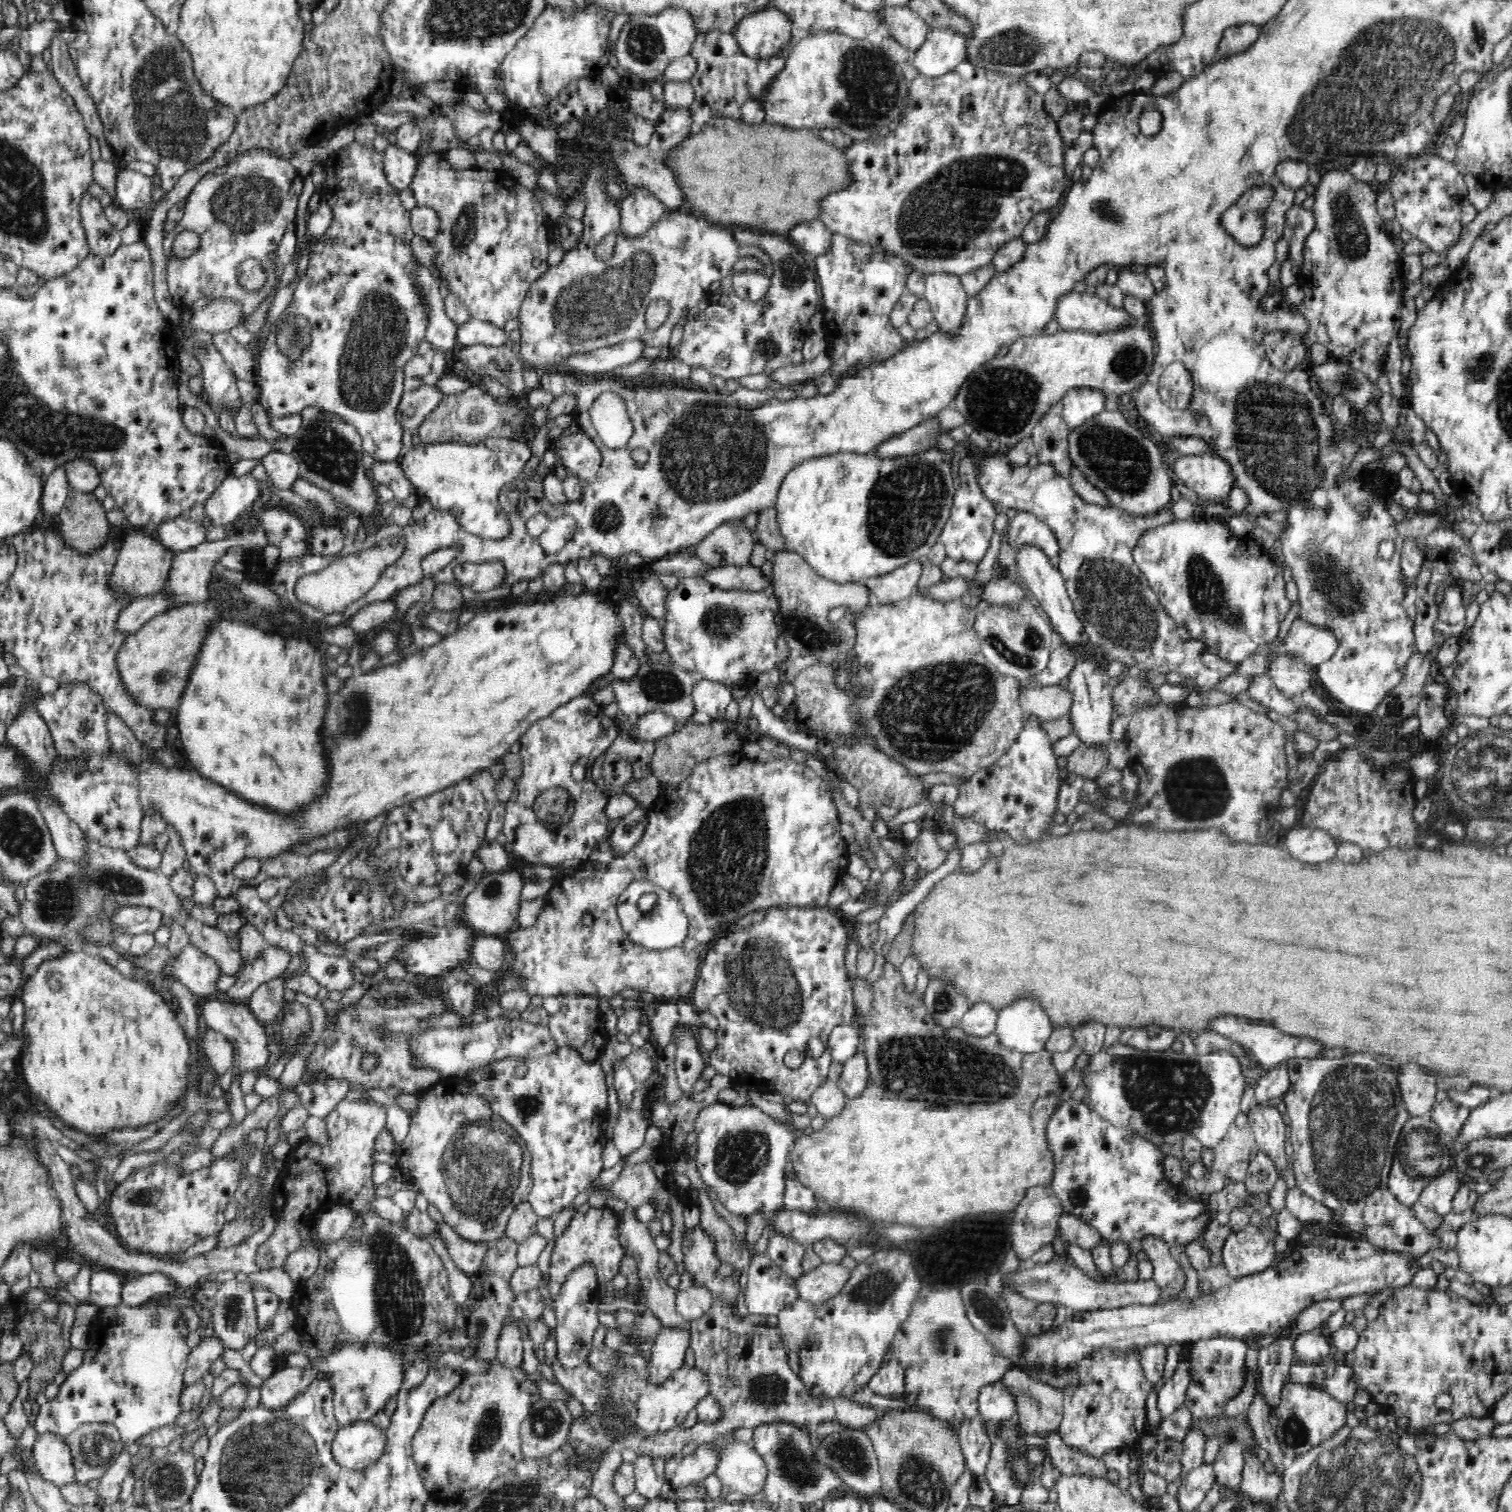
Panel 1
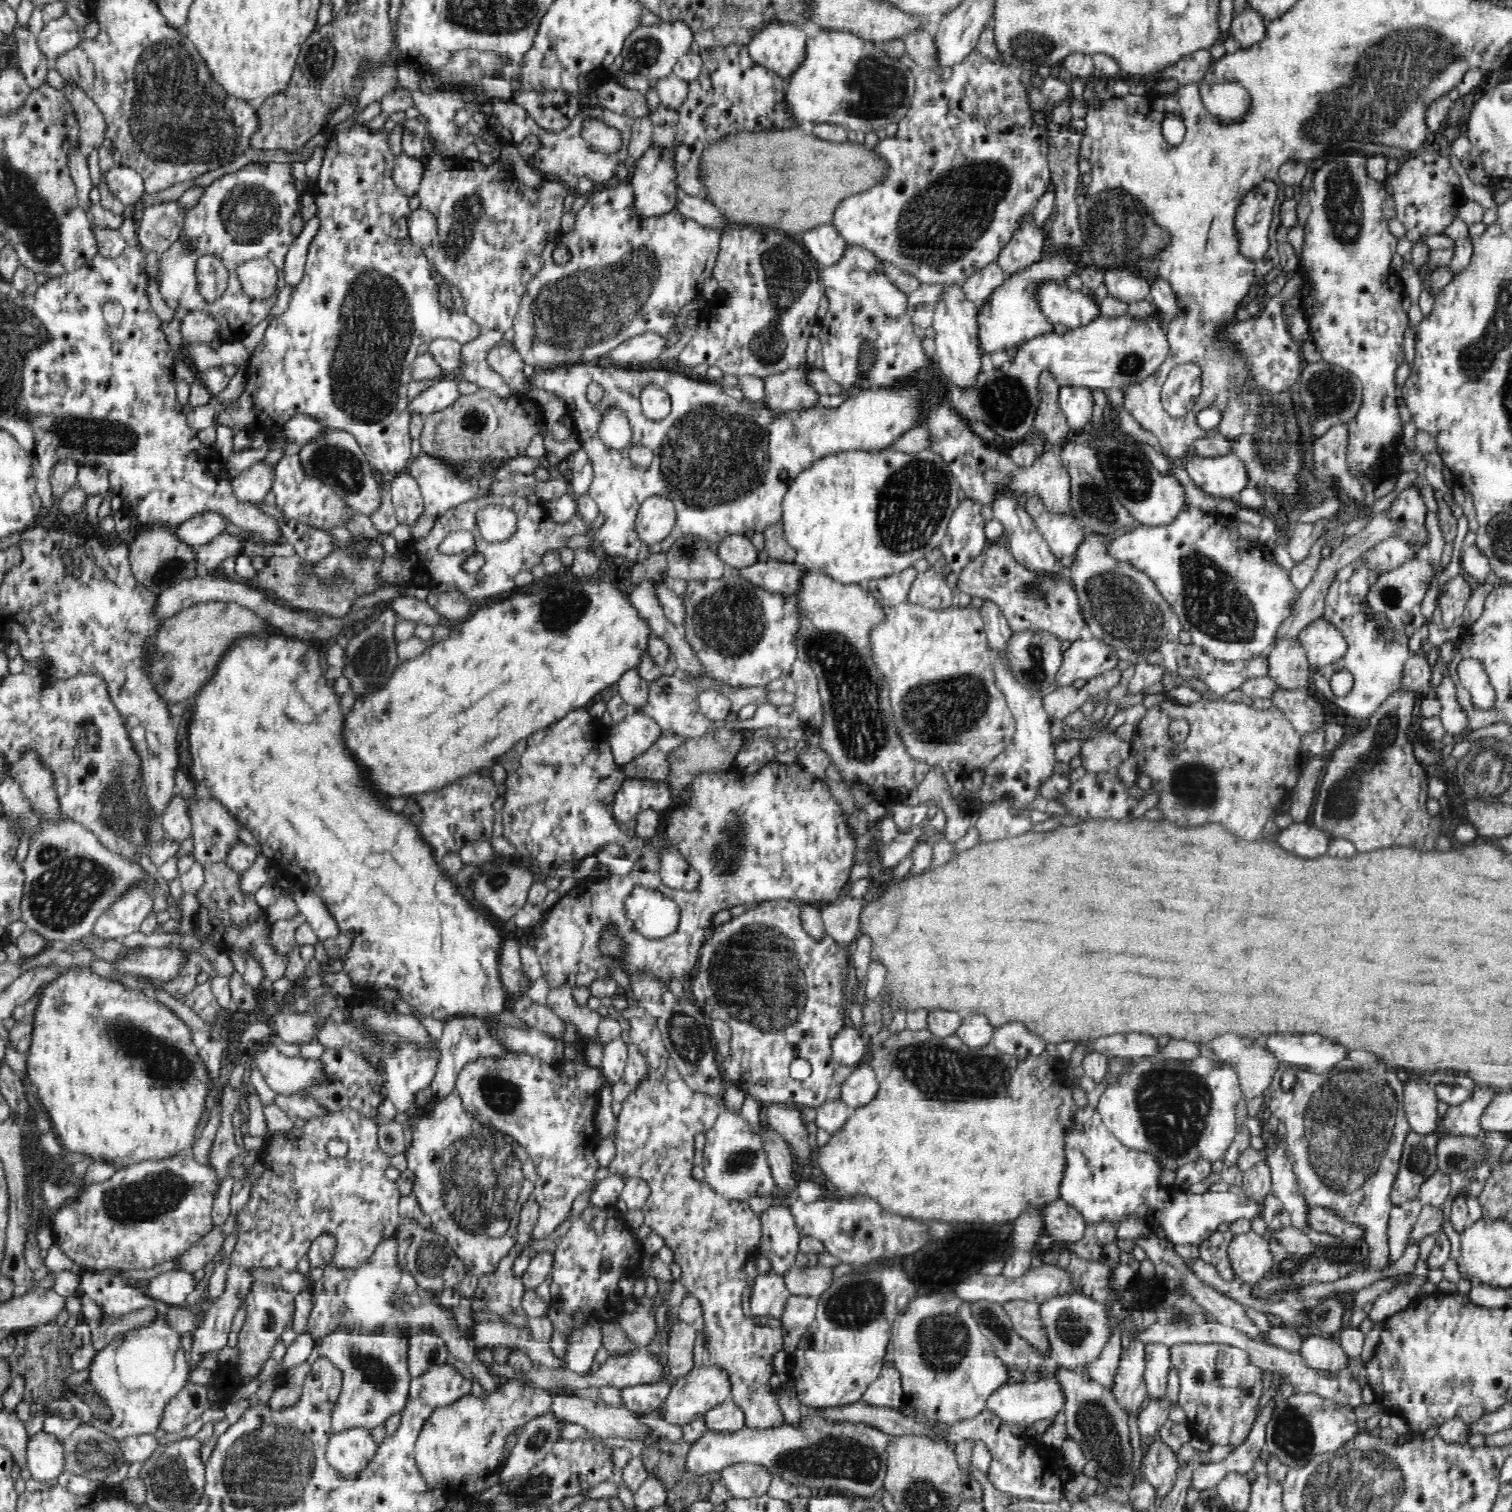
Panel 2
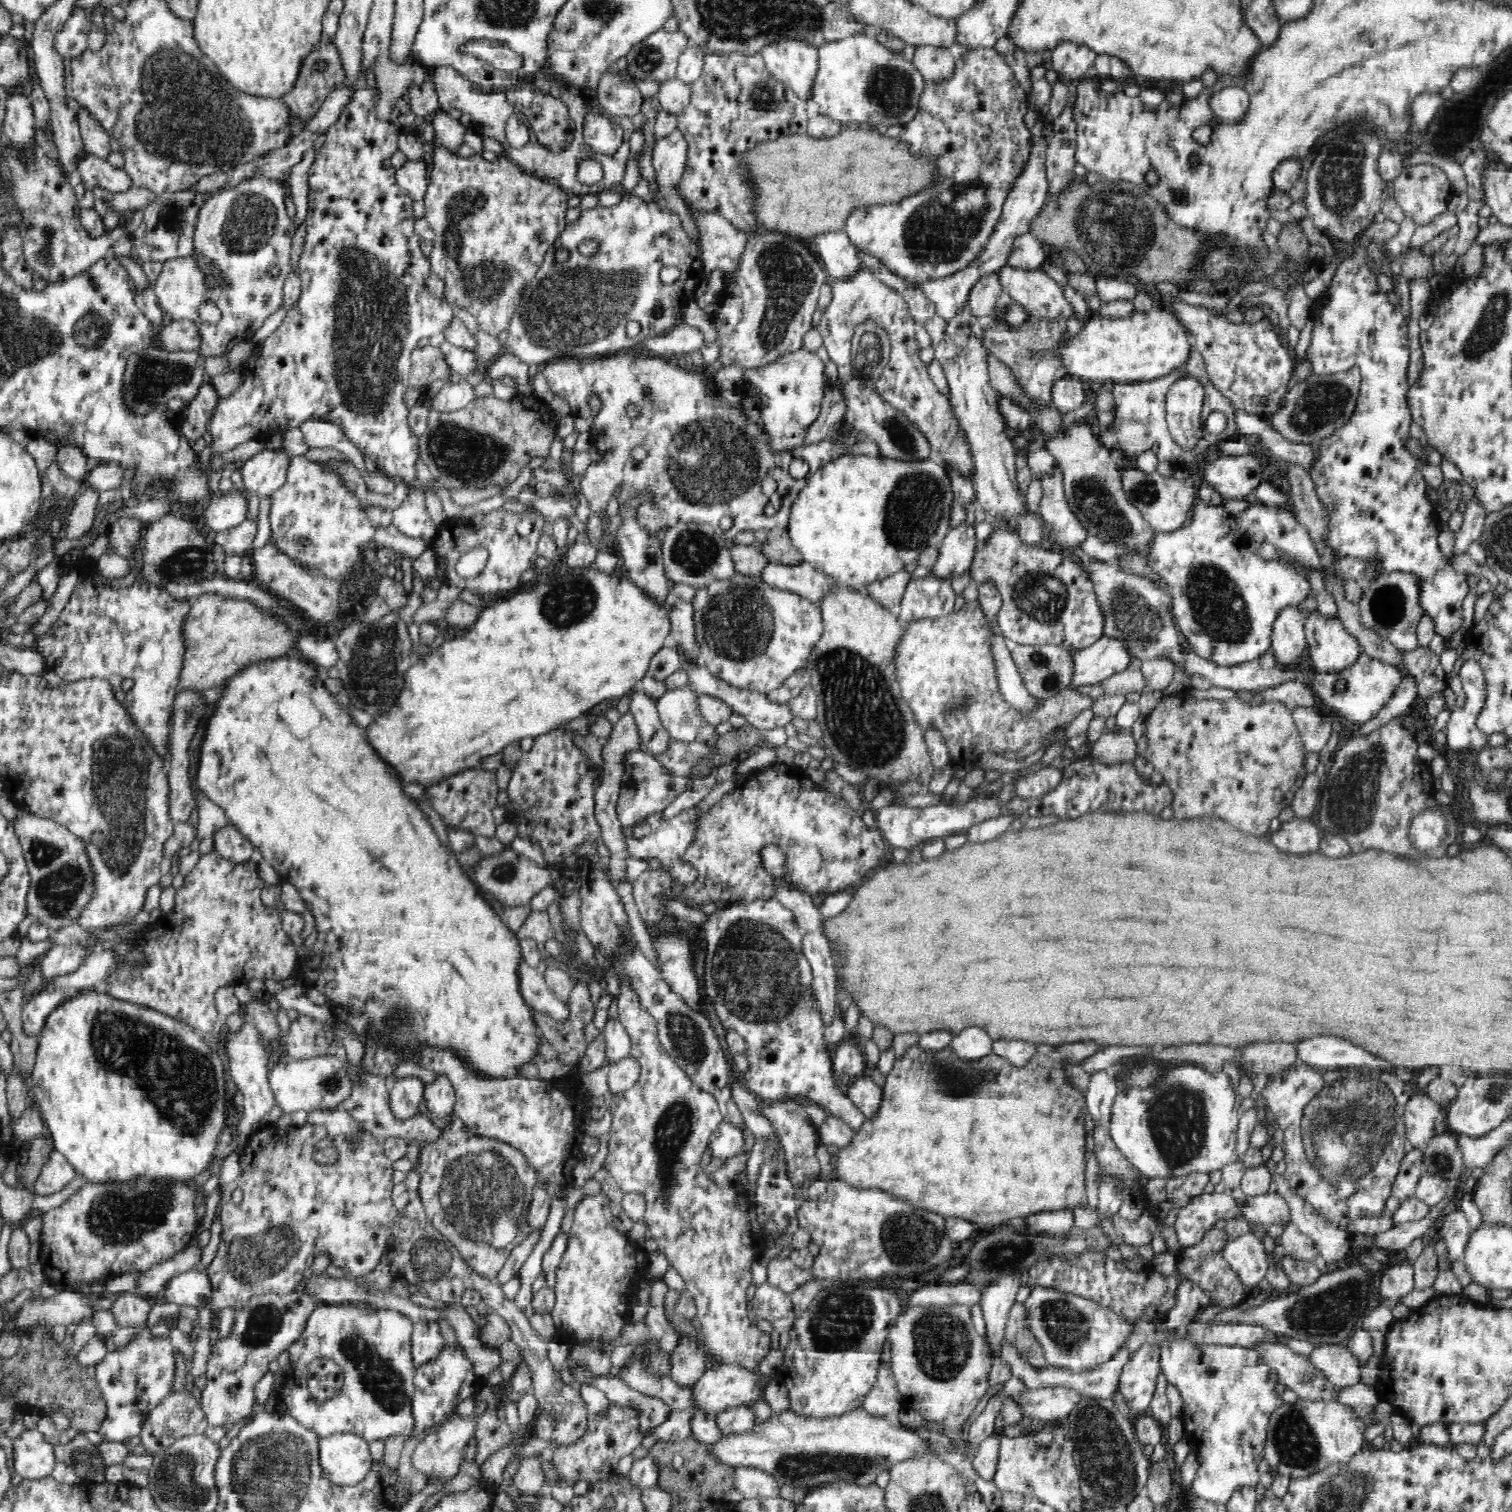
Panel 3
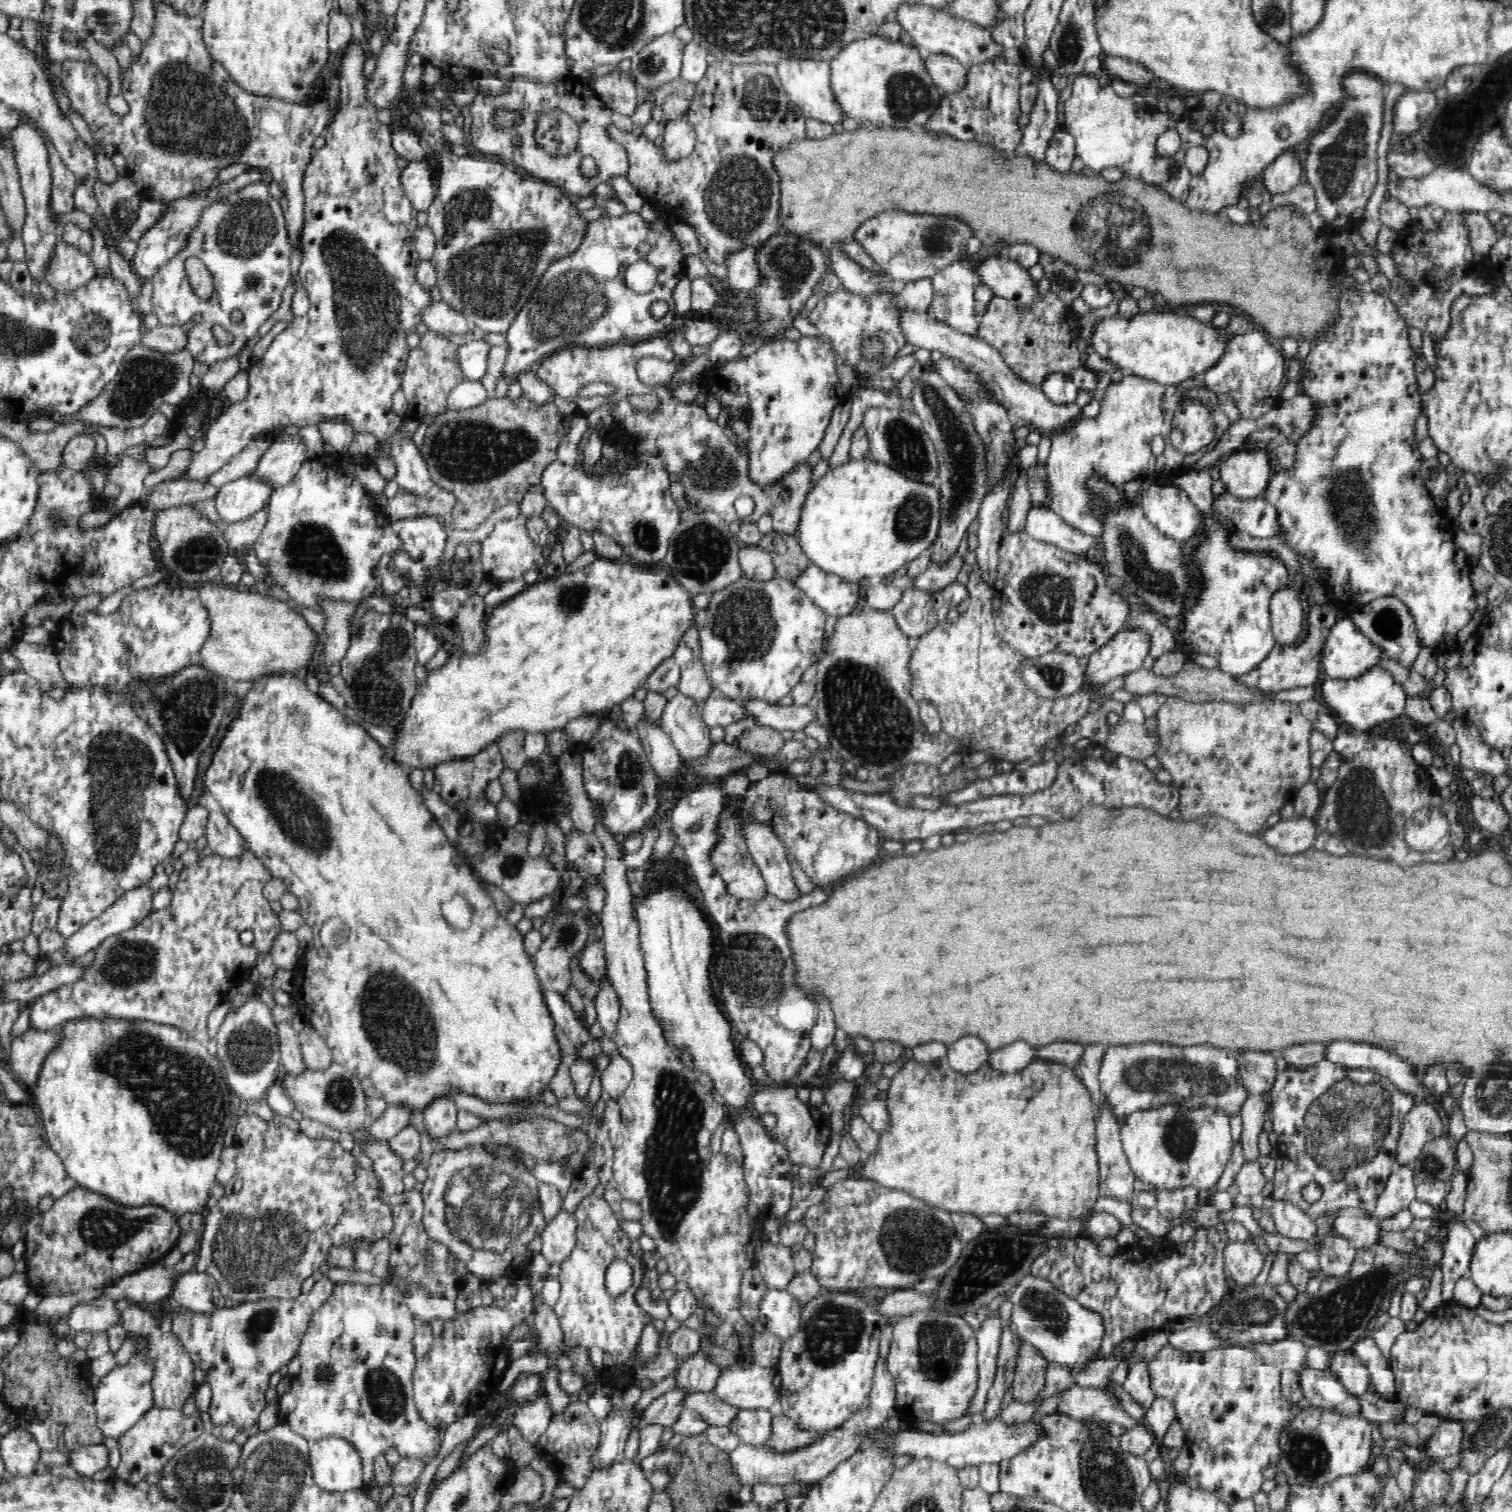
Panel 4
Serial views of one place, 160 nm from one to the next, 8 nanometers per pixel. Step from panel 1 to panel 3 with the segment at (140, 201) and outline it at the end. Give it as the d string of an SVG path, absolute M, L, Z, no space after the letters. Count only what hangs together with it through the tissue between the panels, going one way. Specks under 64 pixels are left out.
M86 154L78 162L78 174L80 182L91 188L104 188L110 194L128 192L134 185L132 177L126 170L112 166L106 159L92 154Z

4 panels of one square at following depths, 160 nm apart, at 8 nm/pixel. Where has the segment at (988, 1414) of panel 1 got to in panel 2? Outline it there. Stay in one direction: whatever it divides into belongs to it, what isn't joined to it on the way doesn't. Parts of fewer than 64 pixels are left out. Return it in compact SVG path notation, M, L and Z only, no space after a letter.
M1051 1376L1040 1378L1035 1382L1006 1382L986 1399L987 1409L1015 1429L1030 1429L1036 1421L1056 1416L1062 1410L1063 1404L1064 1397L1060 1385Z

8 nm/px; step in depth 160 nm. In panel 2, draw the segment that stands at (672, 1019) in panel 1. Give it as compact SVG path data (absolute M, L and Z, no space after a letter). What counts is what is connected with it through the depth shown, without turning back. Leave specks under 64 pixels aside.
M640 1005L632 1006L630 1010L622 1009L622 1017L629 1023L628 1037L633 1049L644 1056L647 1064L648 1078L634 1086L628 1097L622 1102L622 1110L617 1117L615 1127L616 1154L608 1166L610 1173L618 1175L638 1176L648 1181L651 1196L648 1198L645 1211L645 1224L653 1234L660 1236L666 1247L674 1254L674 1263L682 1269L681 1282L686 1286L688 1294L700 1299L701 1323L707 1330L709 1345L706 1347L710 1361L727 1371L731 1382L731 1400L745 1414L745 1426L751 1430L768 1430L780 1428L786 1420L776 1401L771 1396L769 1384L772 1372L770 1361L776 1352L784 1348L782 1330L769 1330L756 1326L744 1314L742 1307L742 1291L746 1288L747 1274L744 1265L749 1260L749 1253L759 1247L763 1236L761 1218L749 1208L749 1203L736 1203L723 1198L708 1186L705 1181L699 1181L692 1176L692 1169L699 1158L695 1157L694 1136L709 1129L716 1120L718 1113L725 1110L722 1095L716 1093L692 1092L684 1084L674 1059L665 1048L656 1020Z

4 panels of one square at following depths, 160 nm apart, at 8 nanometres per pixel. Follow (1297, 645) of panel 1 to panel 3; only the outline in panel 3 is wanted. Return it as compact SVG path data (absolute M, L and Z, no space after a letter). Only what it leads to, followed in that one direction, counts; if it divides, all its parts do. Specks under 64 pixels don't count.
M1314 612L1305 619L1303 629L1308 643L1306 661L1311 662L1312 669L1318 673L1339 673L1346 665L1353 663L1362 651L1361 646L1349 635L1337 616L1327 617L1320 612Z

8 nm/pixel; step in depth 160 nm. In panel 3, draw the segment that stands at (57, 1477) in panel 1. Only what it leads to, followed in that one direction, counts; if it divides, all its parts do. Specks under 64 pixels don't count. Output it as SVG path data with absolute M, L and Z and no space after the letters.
M36 1428L24 1430L13 1441L15 1472L23 1479L40 1480L52 1477L56 1466L55 1445Z

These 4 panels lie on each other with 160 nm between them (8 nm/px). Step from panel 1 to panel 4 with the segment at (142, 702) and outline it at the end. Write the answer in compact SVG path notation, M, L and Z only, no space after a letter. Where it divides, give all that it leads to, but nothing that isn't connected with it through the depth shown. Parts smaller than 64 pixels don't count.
M217 583L204 584L198 589L197 596L209 620L209 631L193 660L200 668L229 683L252 681L282 671L303 674L319 642L319 634L288 603L273 596L236 591Z

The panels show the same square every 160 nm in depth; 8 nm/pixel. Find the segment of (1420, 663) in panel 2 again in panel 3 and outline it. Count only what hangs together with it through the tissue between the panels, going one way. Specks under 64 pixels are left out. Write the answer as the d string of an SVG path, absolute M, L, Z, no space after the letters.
M1406 673L1400 679L1394 694L1382 706L1380 712L1374 716L1373 720L1363 724L1359 736L1366 736L1366 734L1374 732L1376 728L1384 726L1386 722L1397 717L1400 718L1410 706L1415 705L1414 700L1416 698L1418 698L1418 679L1410 673Z

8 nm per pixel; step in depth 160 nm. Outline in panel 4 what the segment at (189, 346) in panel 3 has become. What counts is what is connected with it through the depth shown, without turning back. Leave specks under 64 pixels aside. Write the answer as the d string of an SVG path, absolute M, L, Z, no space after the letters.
M158 323L151 330L145 330L141 344L158 352L177 353L187 348L188 324L164 326Z

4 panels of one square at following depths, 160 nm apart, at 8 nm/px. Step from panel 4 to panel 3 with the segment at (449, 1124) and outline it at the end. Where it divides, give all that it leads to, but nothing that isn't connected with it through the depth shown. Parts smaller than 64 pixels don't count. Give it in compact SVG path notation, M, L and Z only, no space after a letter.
M438 1073L438 1076L425 1086L424 1100L428 1112L440 1119L449 1117L455 1105L455 1090L446 1073Z

